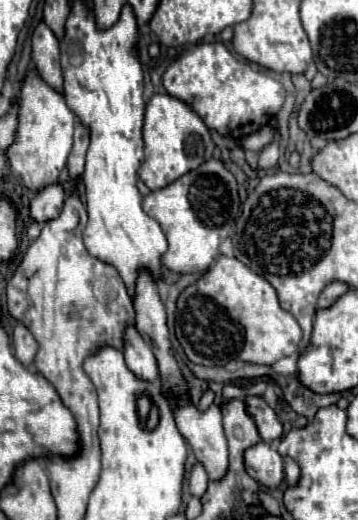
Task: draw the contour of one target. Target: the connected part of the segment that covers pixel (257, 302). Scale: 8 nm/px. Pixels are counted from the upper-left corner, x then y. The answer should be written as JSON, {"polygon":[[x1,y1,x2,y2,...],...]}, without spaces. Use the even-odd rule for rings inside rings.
{"polygon":[[220,255,216,263,194,285,186,287,180,293,176,309,176,337,192,363,218,367,226,365,226,359,242,359,254,365,274,365,282,357,288,357,298,351,302,329,294,315,280,307,276,289,264,277,256,275,236,257]]}

